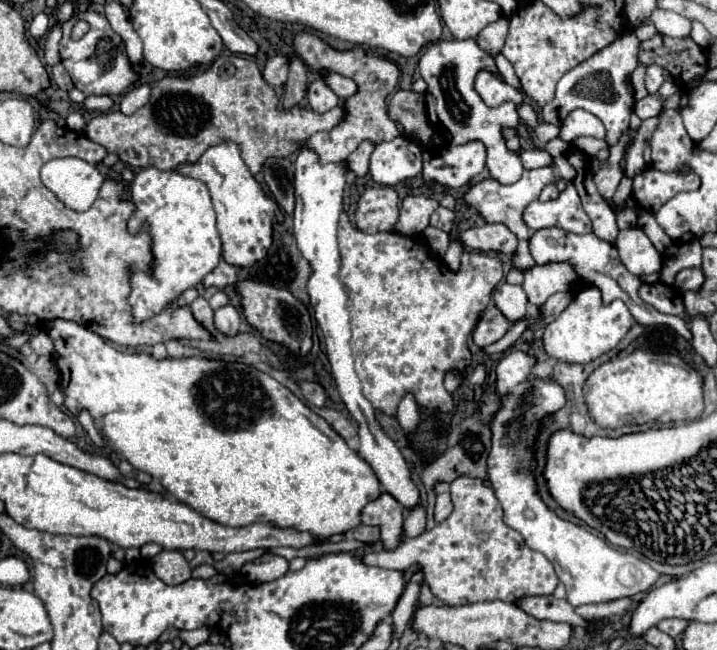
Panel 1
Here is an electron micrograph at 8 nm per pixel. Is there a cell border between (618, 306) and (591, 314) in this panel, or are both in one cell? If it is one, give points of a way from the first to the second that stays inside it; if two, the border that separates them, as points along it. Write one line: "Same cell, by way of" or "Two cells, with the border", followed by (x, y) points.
Same cell, by way of (605, 315)

